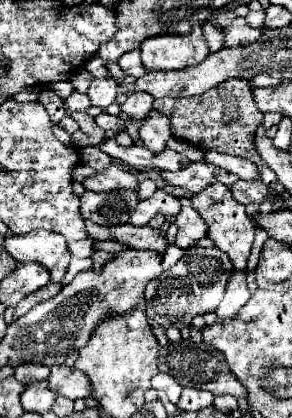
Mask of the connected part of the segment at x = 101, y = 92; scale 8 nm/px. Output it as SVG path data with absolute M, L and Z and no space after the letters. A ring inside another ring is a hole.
M97 78L97 80L91 82L87 94L89 94L93 106L107 108L109 104L115 102L115 96L117 96L117 84L115 84L111 78Z

